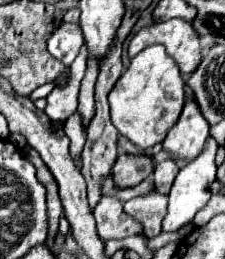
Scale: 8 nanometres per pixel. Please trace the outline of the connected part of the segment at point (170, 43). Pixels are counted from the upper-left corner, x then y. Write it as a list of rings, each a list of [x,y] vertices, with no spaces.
[[[165,20],[141,28],[129,42],[129,58],[151,44],[163,44],[167,54],[177,62],[181,74],[191,74],[201,62],[201,46],[197,32],[187,20]]]

